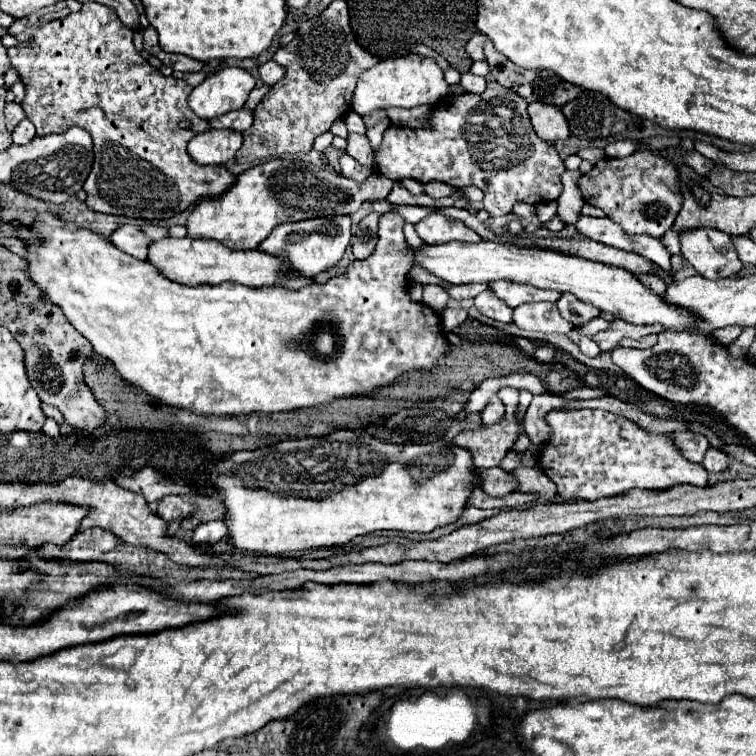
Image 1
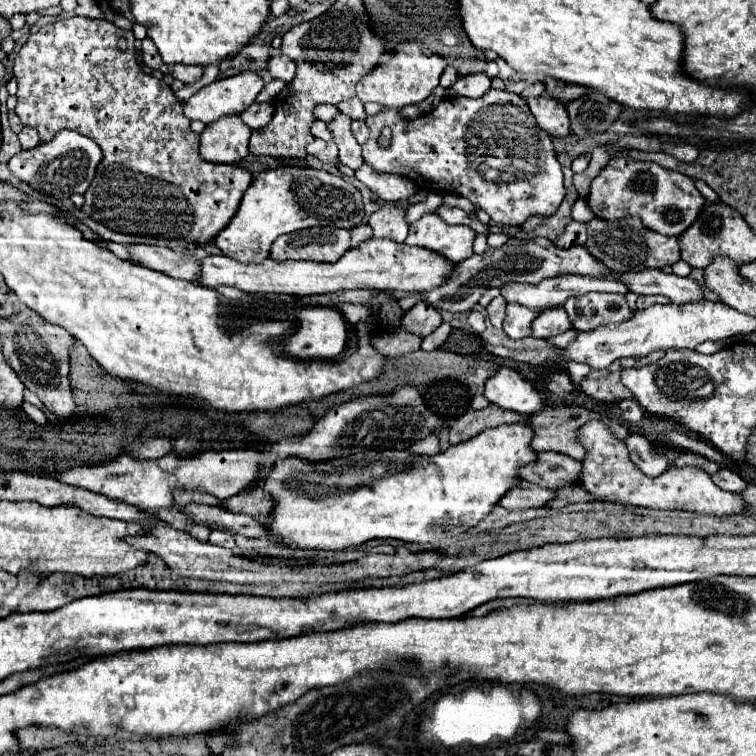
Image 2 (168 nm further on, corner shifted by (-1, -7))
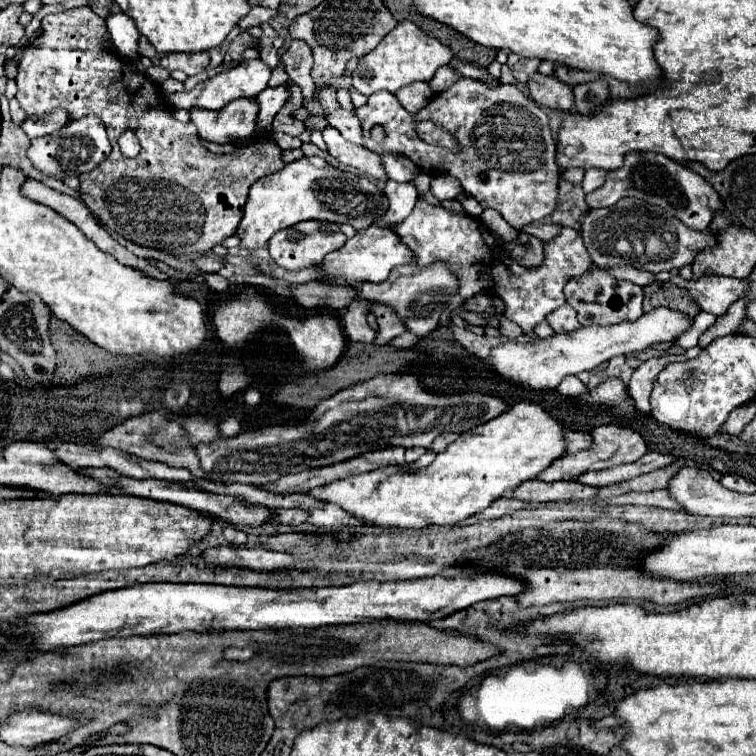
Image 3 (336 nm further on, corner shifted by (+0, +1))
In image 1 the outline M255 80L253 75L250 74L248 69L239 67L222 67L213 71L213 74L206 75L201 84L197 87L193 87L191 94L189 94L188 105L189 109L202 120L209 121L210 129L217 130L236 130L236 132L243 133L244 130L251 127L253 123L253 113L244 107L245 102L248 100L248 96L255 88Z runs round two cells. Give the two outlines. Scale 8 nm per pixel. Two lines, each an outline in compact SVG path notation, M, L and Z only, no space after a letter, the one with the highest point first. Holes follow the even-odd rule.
M221 66L193 87L188 99L189 109L206 121L240 110L255 88L255 80L248 69Z
M246 107L227 112L222 116L216 116L216 118L209 121L210 129L236 130L239 133L243 133L244 130L250 128L251 123L253 123L253 113L247 110Z

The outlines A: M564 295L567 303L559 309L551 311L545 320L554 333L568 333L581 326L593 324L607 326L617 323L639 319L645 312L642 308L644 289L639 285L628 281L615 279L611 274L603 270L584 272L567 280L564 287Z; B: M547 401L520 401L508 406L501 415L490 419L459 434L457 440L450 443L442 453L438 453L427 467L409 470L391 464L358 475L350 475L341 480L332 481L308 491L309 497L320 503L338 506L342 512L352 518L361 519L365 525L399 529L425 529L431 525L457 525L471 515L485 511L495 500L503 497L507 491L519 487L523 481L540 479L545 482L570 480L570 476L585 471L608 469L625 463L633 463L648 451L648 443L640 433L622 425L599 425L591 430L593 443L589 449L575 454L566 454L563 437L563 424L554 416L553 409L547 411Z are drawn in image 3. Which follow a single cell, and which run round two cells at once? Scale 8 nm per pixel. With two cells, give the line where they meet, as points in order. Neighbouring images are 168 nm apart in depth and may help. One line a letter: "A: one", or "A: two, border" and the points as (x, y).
A: two, border (567, 302), (575, 311), (576, 318), (581, 325)
B: two, border (565, 454), (556, 458), (536, 478)

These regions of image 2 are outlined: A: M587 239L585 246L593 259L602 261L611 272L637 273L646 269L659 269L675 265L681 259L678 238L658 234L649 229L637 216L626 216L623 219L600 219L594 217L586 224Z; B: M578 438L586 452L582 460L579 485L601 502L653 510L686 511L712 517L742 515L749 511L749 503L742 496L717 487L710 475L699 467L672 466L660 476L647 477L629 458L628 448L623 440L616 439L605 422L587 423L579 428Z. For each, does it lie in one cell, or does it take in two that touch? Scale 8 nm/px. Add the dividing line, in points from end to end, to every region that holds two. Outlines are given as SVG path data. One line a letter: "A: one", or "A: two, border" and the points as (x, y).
A: one
B: one

